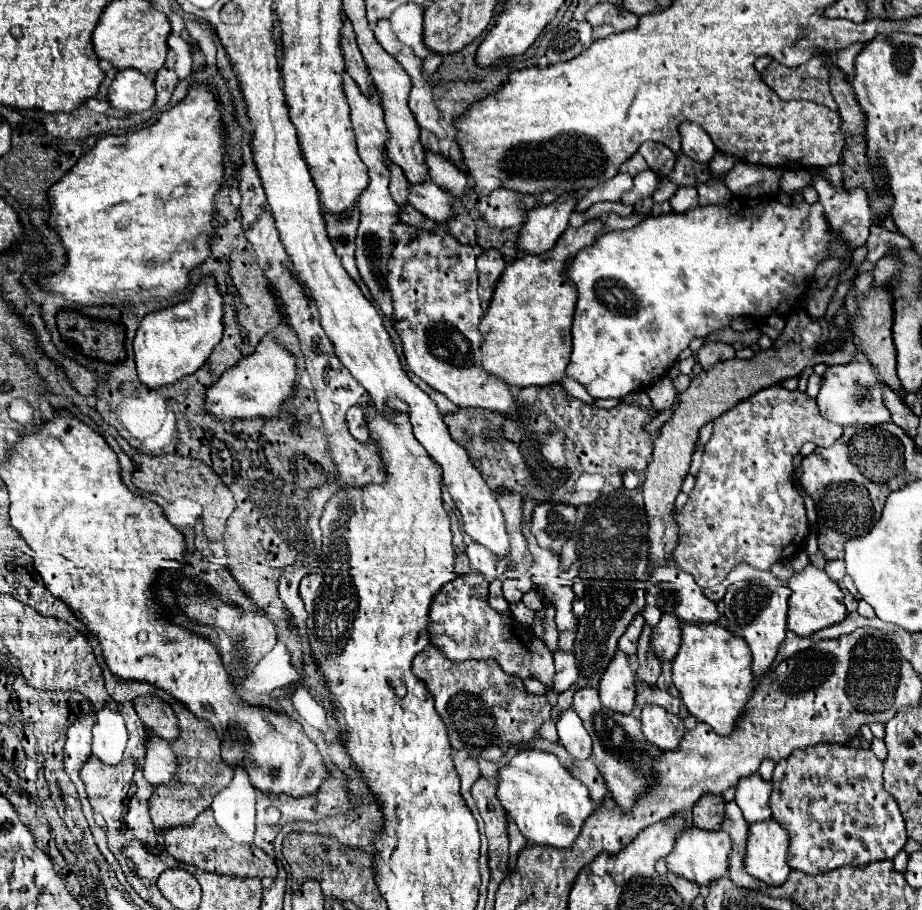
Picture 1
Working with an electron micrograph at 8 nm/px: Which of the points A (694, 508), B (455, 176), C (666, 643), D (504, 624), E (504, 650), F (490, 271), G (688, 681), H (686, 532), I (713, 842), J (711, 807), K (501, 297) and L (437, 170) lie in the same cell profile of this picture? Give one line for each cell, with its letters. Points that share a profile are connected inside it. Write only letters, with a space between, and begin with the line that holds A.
A H
B L
C
D E
F
G
I
J
K

